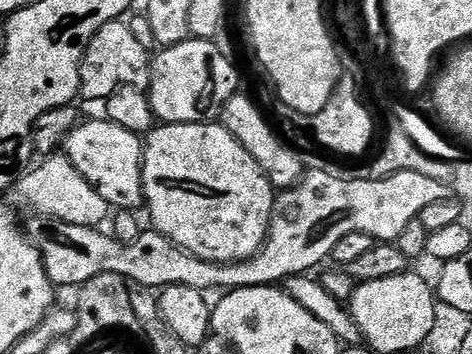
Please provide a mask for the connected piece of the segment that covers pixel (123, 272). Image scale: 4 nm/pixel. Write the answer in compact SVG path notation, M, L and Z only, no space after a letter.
M319 169L316 173L304 172L303 180L291 189L282 190L275 199L275 214L271 216L271 226L267 232L267 242L254 253L248 261L238 261L232 265L218 265L212 261L202 261L192 253L184 253L167 237L154 231L143 231L136 242L126 245L116 241L110 232L99 227L89 225L74 225L64 221L55 221L51 217L32 216L31 222L25 225L25 232L32 245L39 250L43 257L43 266L49 275L52 285L75 285L81 287L89 279L102 273L116 273L127 281L136 281L145 287L162 291L168 285L184 285L194 289L210 291L230 291L232 289L248 289L258 285L274 286L282 283L288 277L297 277L311 271L314 265L322 266L330 258L333 247L337 247L340 239L345 239L353 231L361 231L365 235L375 238L379 243L398 242L401 231L409 227L409 223L419 220L421 211L432 203L448 200L448 186L437 179L429 179L429 175L417 175L413 171L401 171L388 177L368 179L366 176L355 177L350 181L347 177L334 177L331 173Z

